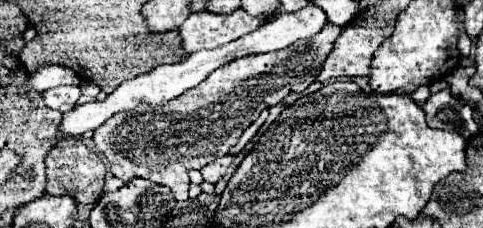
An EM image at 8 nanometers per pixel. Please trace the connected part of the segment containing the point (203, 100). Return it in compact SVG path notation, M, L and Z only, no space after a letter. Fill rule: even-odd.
M325 24L317 36L299 40L291 44L291 48L233 60L229 66L215 70L203 84L189 88L183 96L177 96L163 106L137 106L129 112L115 114L93 132L95 148L105 156L109 170L119 180L127 182L133 176L145 178L171 188L175 200L185 202L189 198L187 172L191 168L201 170L225 156L261 110L275 106L287 94L301 92L313 84L339 34L341 26Z

